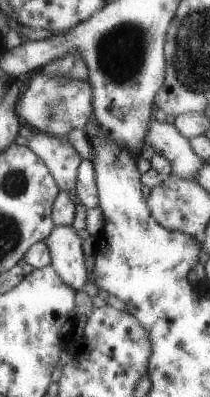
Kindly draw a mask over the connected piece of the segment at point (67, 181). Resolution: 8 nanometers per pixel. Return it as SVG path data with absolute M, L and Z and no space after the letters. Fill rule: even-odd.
M33 129L29 142L28 147L46 162L60 191L72 191L77 184L77 170L83 159L68 137L56 137Z

